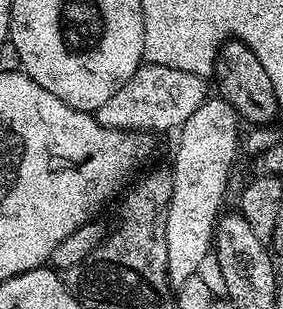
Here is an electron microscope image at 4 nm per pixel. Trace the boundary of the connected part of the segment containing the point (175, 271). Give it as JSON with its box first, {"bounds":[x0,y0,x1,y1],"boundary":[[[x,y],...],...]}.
{"bounds":[166,96,242,287],"boundary":[[[220,96],[209,97],[200,108],[182,126],[179,127],[180,147],[176,150],[176,170],[172,175],[172,200],[166,218],[166,268],[168,280],[173,287],[180,287],[190,276],[200,272],[200,266],[210,256],[214,246],[216,223],[221,217],[220,205],[224,202],[224,193],[228,190],[228,173],[232,170],[232,161],[236,153],[242,150],[242,119],[235,107]]]}

